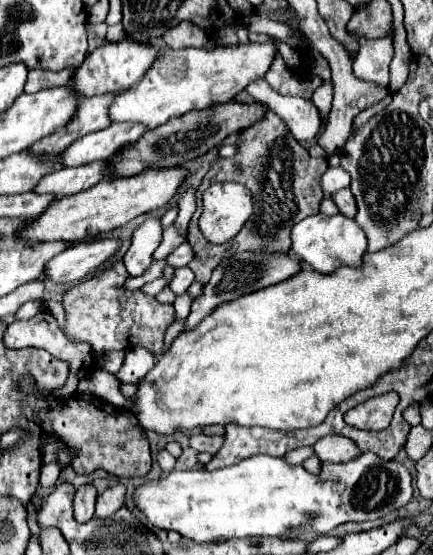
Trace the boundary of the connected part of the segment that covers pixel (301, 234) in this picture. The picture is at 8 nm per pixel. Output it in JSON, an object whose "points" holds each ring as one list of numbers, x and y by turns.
{"points":[[318,213,318,215,312,215,312,217,296,223,292,227,290,239,292,239,292,251,304,263,308,263,314,271,326,273,326,275,336,271,338,267,344,267,344,265,358,269,362,265,362,257,366,253,364,231,356,225,354,219,348,219,340,213,332,215,332,217,326,217,326,215]]}

